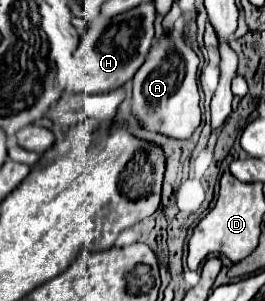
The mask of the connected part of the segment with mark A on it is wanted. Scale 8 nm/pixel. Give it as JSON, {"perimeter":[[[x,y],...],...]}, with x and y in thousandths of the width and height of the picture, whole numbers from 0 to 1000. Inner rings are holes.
{"perimeter":[[[645,106],[592,126],[540,206],[532,233],[517,233],[502,259],[502,379],[509,399],[562,425],[592,432],[645,458],[713,458],[728,432],[758,405],[751,359],[751,279],[743,279],[751,186],[713,153],[698,120],[653,126]]]}

